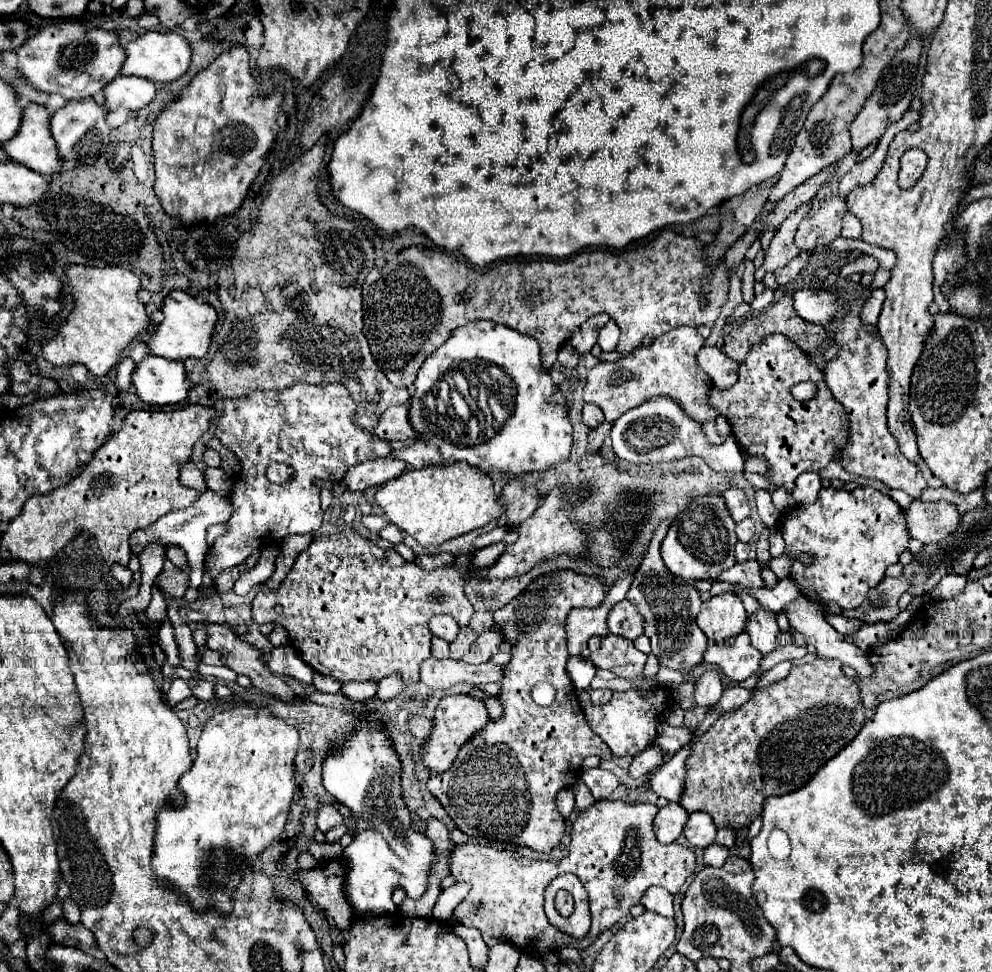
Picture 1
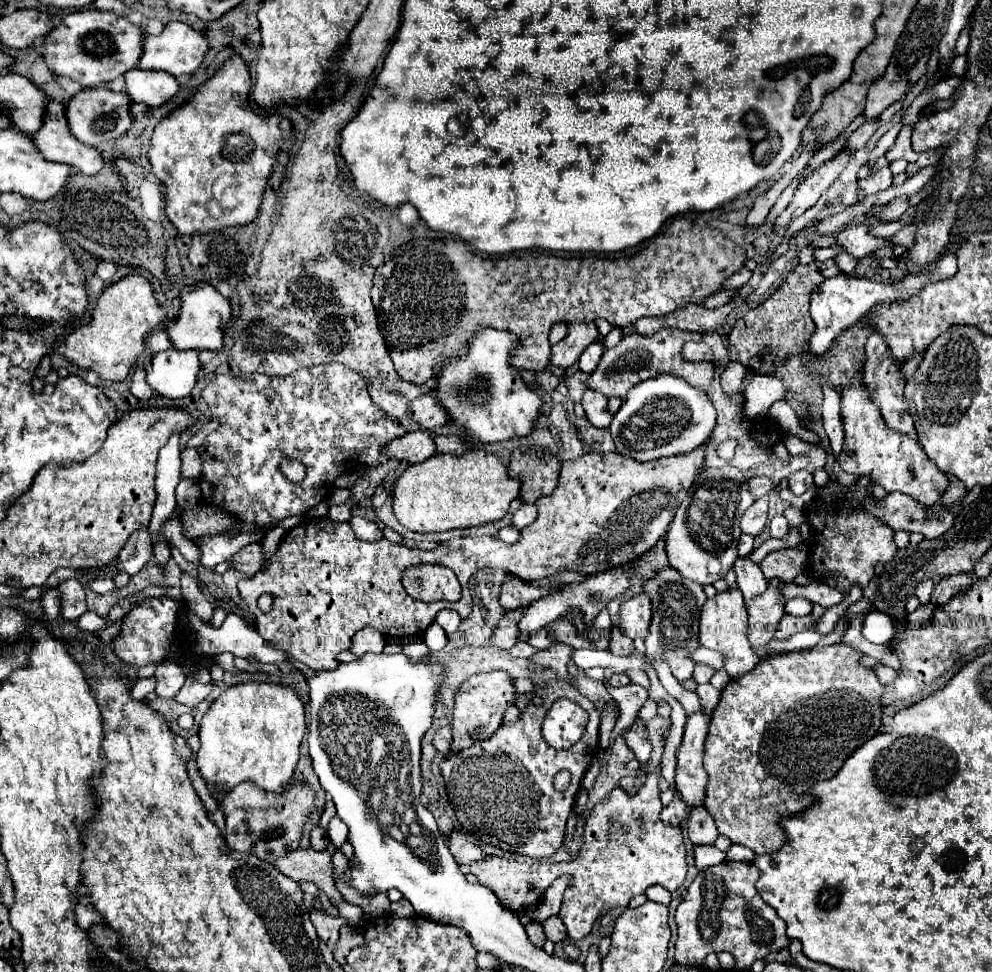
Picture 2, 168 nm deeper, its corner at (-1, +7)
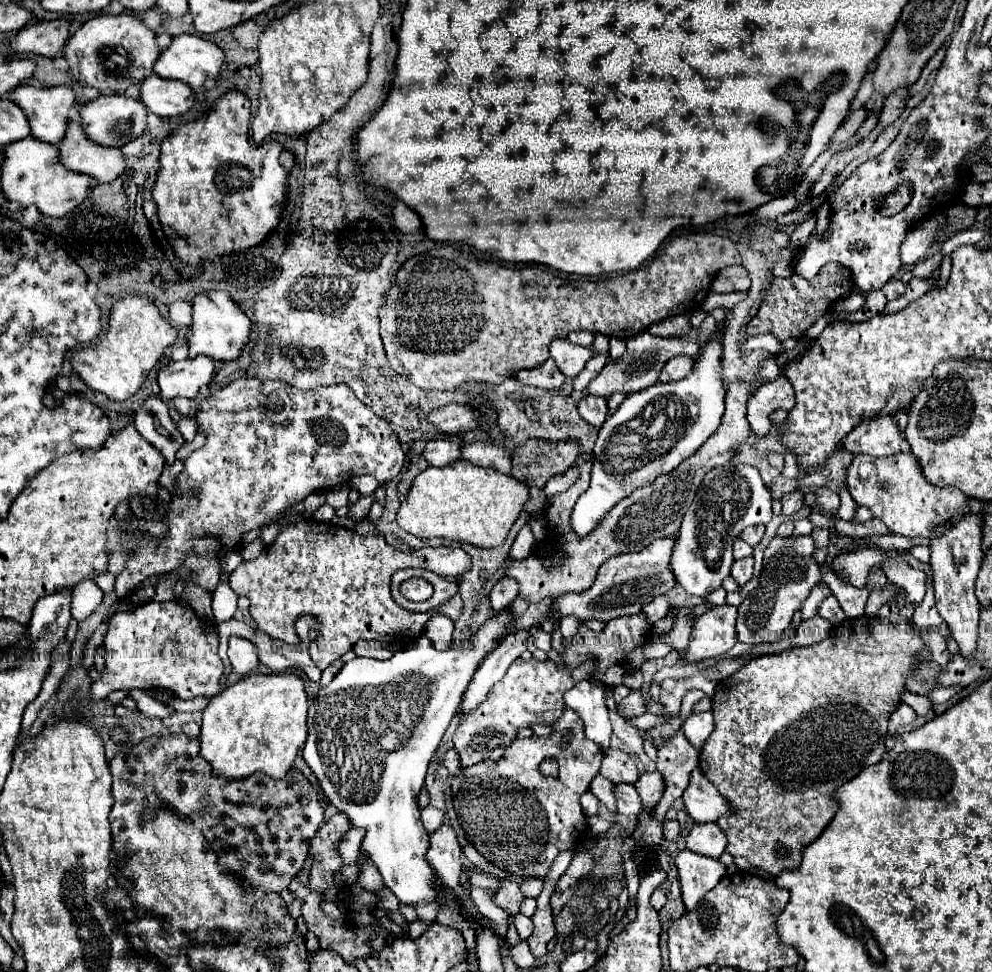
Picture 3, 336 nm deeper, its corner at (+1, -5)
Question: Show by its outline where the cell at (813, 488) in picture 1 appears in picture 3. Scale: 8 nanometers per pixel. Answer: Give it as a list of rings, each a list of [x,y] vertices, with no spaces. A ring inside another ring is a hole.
[[[802,491],[786,493],[786,497],[782,497],[780,503],[782,503],[782,515],[798,513],[798,511],[804,507],[804,493],[802,493]]]

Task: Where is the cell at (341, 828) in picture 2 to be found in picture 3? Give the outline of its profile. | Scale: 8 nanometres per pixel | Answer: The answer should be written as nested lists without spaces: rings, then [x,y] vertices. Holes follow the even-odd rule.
[[[350,829],[338,843],[338,851],[340,851],[340,857],[342,857],[342,863],[344,865],[350,865],[350,863],[356,863],[358,861],[358,847],[362,843],[362,829]]]

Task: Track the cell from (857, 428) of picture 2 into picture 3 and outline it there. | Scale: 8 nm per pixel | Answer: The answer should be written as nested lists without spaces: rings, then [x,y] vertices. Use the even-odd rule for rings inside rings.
[[[912,453],[892,457],[854,455],[846,473],[846,485],[858,505],[866,505],[876,519],[888,525],[892,533],[904,537],[934,539],[970,513],[964,493],[954,487],[942,489],[928,483],[922,467],[918,465],[916,457],[912,457]]]

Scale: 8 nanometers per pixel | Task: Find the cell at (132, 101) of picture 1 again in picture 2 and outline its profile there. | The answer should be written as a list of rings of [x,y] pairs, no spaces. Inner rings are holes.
[[[130,69],[126,73],[126,93],[134,103],[160,107],[168,103],[178,91],[180,91],[180,83],[176,81],[176,77],[164,71]]]

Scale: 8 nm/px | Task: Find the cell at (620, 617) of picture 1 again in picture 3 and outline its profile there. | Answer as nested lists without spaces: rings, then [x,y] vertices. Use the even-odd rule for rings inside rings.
[[[656,597],[656,599],[654,599],[654,601],[650,601],[648,605],[644,605],[642,613],[646,615],[648,631],[652,631],[654,623],[656,623],[658,619],[662,619],[662,617],[668,613],[668,609],[670,609],[670,603],[668,603],[668,599],[666,599],[666,597]]]

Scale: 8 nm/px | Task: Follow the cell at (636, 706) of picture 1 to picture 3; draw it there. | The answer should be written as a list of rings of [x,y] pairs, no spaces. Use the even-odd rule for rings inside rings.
[[[640,773],[638,781],[634,783],[640,801],[642,801],[642,809],[646,807],[654,807],[658,803],[658,799],[662,797],[664,791],[664,779],[660,777],[660,773]]]

